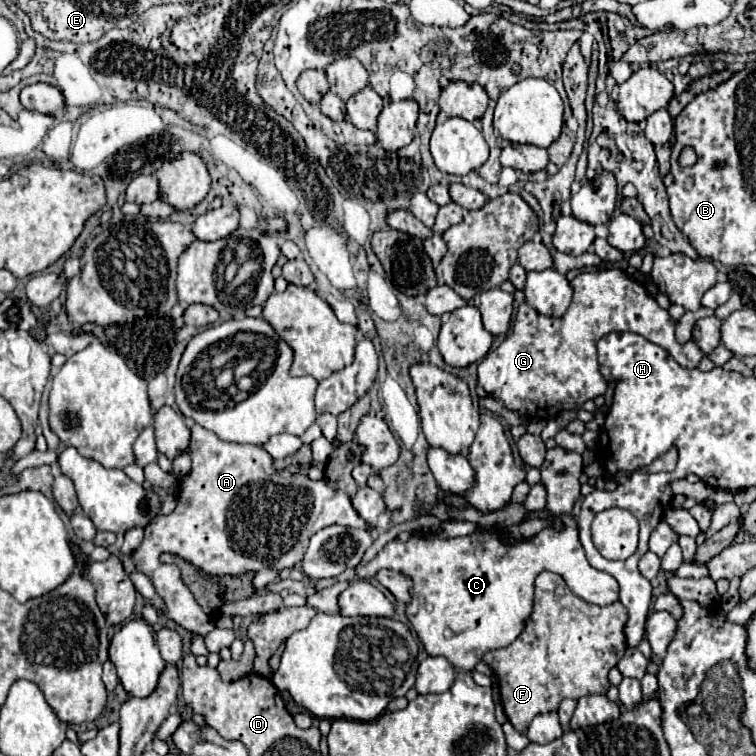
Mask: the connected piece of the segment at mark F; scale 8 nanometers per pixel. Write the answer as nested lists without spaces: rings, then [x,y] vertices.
[[[554,572],[538,574],[534,588],[532,614],[520,636],[510,646],[484,654],[484,662],[498,676],[504,712],[520,734],[526,734],[536,714],[556,712],[564,698],[606,694],[608,672],[626,652],[626,608],[620,602],[602,606],[596,616],[596,606],[578,598]]]

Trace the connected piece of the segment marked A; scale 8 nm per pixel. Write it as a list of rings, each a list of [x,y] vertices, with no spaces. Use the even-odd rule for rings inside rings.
[[[194,424],[188,450],[192,456],[192,468],[188,476],[178,482],[178,502],[174,512],[168,516],[156,516],[146,526],[140,546],[130,554],[134,568],[144,572],[148,578],[158,570],[158,556],[174,550],[180,550],[180,558],[194,564],[208,576],[236,578],[264,568],[272,568],[276,572],[292,568],[302,560],[310,536],[318,530],[316,522],[320,512],[322,528],[338,522],[342,526],[366,530],[366,524],[362,524],[362,518],[354,512],[346,492],[328,486],[324,480],[314,482],[304,472],[278,472],[272,464],[272,456],[260,446],[224,442],[214,432]],[[186,514],[192,514],[192,518],[184,518]],[[220,516],[226,516],[228,548],[226,538],[220,544]]]

